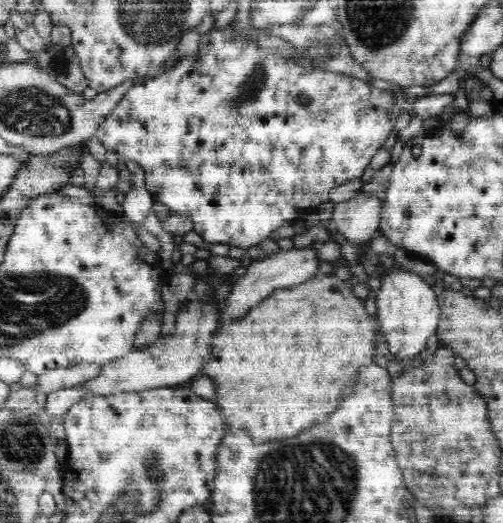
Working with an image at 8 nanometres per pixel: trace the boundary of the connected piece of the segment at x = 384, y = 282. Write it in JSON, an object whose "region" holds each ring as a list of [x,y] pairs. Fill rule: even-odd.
{"region":[[[390,269],[381,279],[381,287],[376,294],[376,306],[378,306],[378,320],[382,324],[382,332],[386,338],[386,346],[392,352],[395,359],[398,361],[411,361],[426,351],[428,338],[437,334],[436,330],[439,325],[441,311],[439,303],[437,302],[436,291],[425,282],[425,280],[410,271],[403,271],[402,269]]]}

